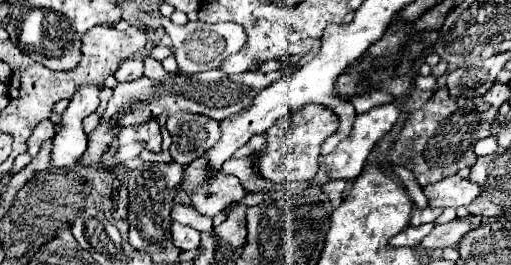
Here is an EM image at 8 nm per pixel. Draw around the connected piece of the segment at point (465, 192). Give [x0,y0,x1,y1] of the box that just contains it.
[423,176,481,206]

